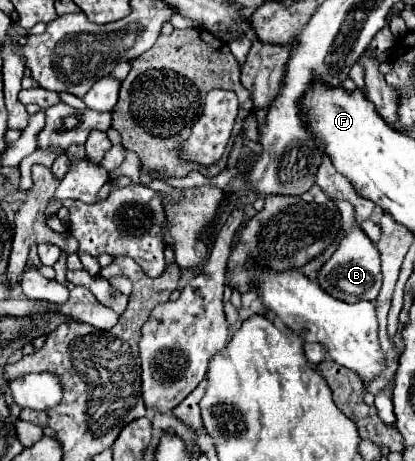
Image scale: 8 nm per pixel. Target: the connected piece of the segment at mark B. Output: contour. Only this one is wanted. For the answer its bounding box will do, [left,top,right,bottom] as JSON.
[317,223,381,303]

